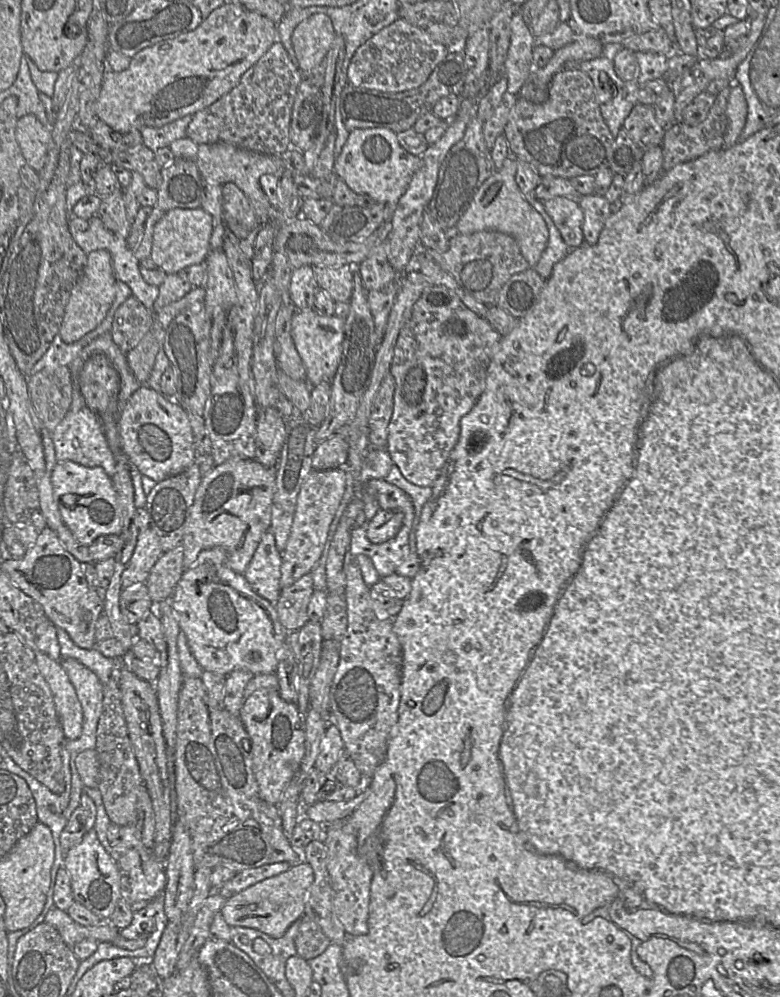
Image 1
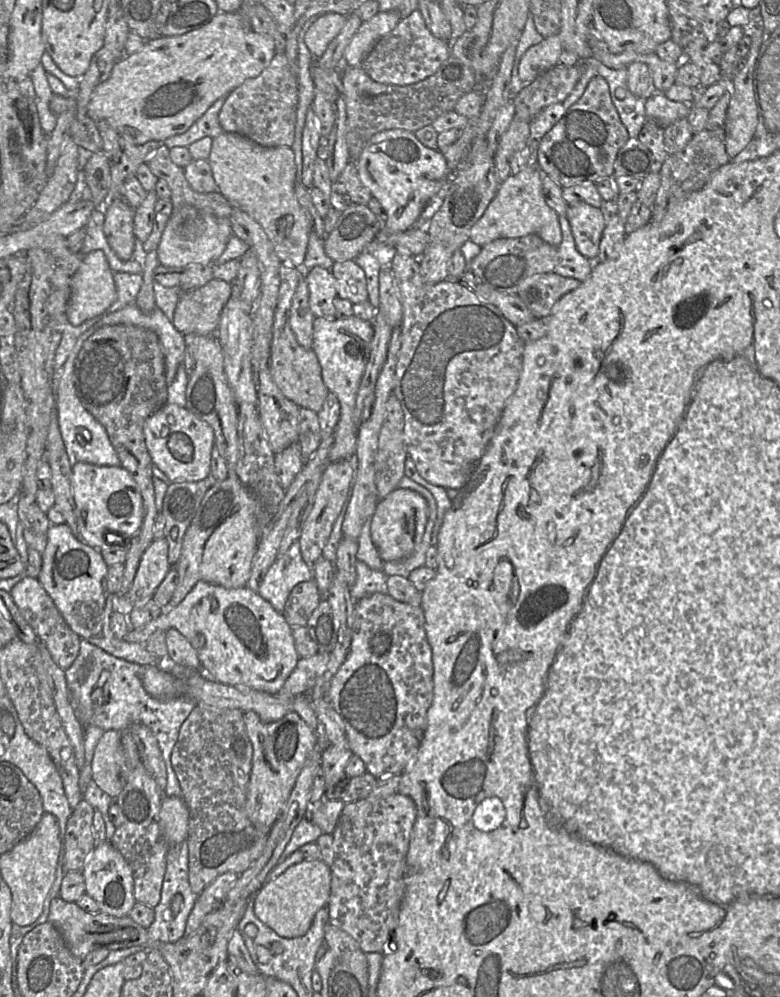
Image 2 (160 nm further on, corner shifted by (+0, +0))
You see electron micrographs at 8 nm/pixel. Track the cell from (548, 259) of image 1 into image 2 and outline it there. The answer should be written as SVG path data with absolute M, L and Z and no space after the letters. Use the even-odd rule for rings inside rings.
M558 217L562 240L558 247L558 262L553 273L563 277L575 278L584 282L590 276L594 262L584 257L576 248L571 226L566 217Z

